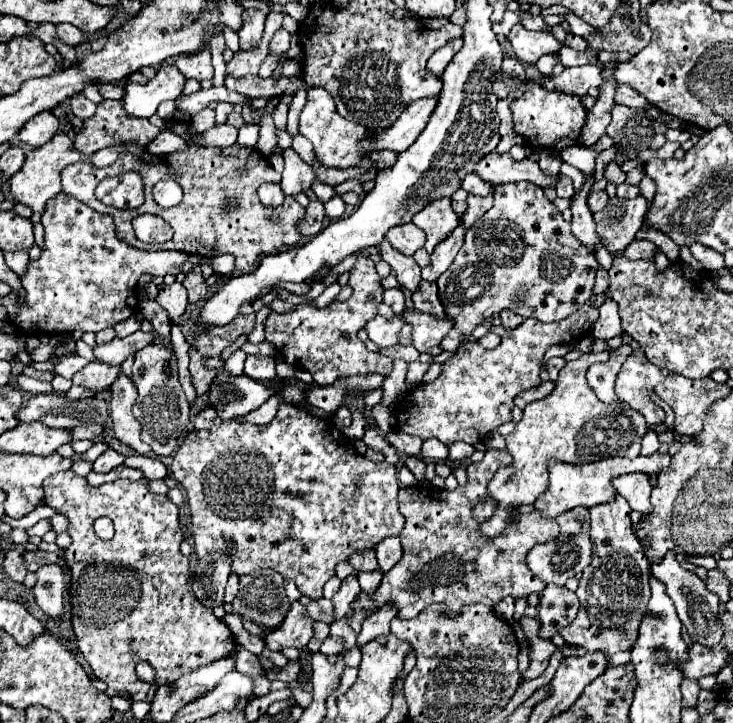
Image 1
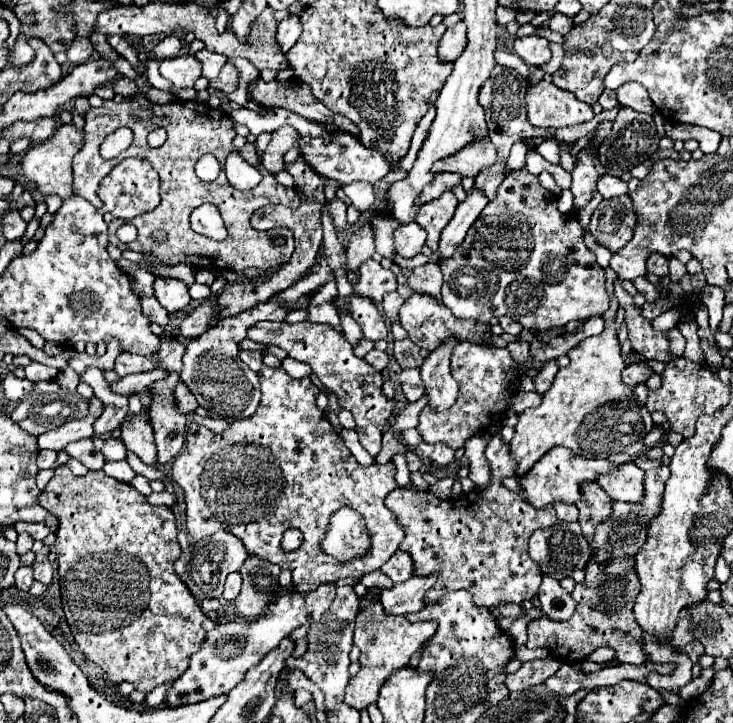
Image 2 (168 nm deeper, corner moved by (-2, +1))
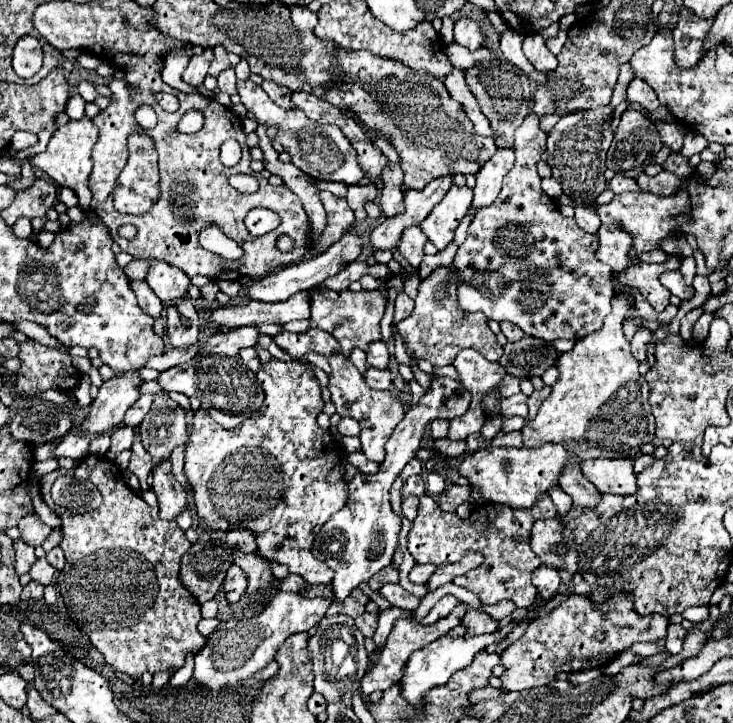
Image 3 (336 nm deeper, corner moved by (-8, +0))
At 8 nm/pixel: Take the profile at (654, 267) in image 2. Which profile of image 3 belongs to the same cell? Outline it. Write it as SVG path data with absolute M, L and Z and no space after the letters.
M680 270L660 274L660 282L662 282L672 294L676 294L680 300L688 300L688 298L692 298L692 294L694 294L694 288L690 288L690 286L684 284L684 278L682 278Z

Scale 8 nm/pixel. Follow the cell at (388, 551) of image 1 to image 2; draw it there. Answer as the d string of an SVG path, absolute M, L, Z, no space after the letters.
M396 551L394 557L390 557L384 565L382 571L394 581L394 583L404 583L410 577L414 577L414 561L408 553Z

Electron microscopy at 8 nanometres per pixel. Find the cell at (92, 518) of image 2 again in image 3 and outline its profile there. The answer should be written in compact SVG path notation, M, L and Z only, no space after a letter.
M90 454L82 458L78 468L67 470L60 467L58 470L60 476L68 474L94 482L94 486L104 498L96 510L88 514L72 514L70 510L54 504L50 496L54 480L50 480L50 474L42 478L42 498L62 518L64 538L60 542L60 548L64 550L66 566L58 574L58 586L64 604L68 606L72 616L78 612L76 608L80 604L80 628L90 636L90 642L98 648L98 652L114 670L124 672L134 680L140 680L144 672L176 672L184 666L188 654L196 654L206 644L206 638L196 630L196 624L202 620L200 604L186 588L182 588L182 582L178 578L180 558L190 548L190 542L184 538L184 530L174 520L160 520L158 508L150 508L132 488L128 488L120 468L104 456L98 458Z

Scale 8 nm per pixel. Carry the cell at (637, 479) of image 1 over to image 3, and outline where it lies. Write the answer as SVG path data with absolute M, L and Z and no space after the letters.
M628 458L616 460L586 460L582 464L582 474L596 486L602 494L620 494L628 496L636 492L636 472L634 464Z

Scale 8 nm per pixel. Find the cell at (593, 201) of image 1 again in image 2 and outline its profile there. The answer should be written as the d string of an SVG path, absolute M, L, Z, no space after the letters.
M602 175L600 181L598 181L598 191L604 195L604 199L624 195L626 189L628 189L626 183L620 177L614 177L614 175Z

